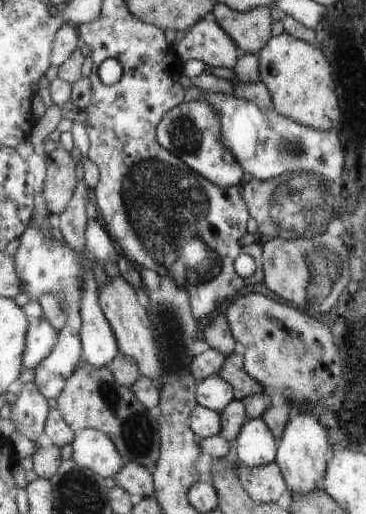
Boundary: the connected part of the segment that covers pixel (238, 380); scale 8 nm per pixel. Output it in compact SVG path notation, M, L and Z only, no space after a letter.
M239 350L226 355L226 362L218 375L232 386L234 398L237 400L243 400L251 394L264 393L263 386L245 372L243 356Z

